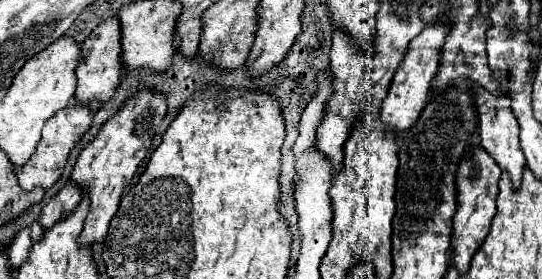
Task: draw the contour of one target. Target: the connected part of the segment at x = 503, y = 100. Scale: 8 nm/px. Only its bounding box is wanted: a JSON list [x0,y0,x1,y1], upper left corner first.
[472,85,526,187]

